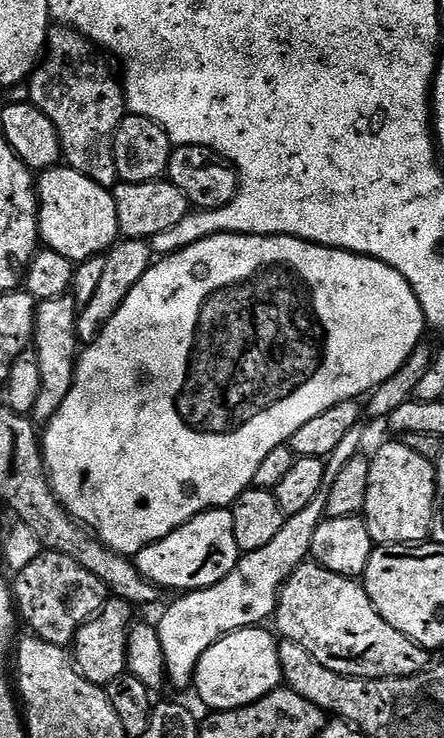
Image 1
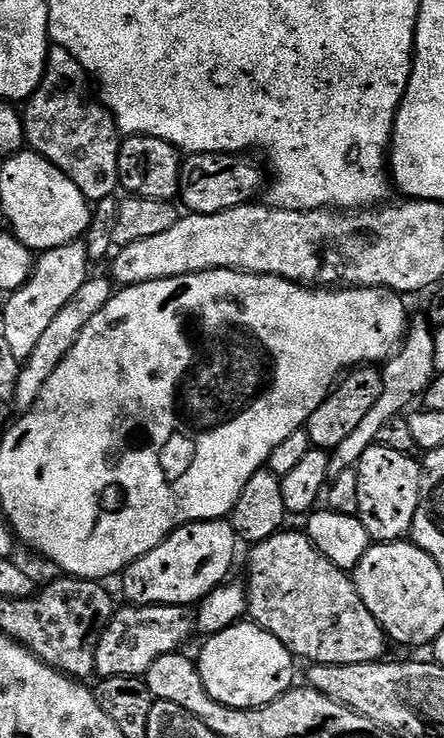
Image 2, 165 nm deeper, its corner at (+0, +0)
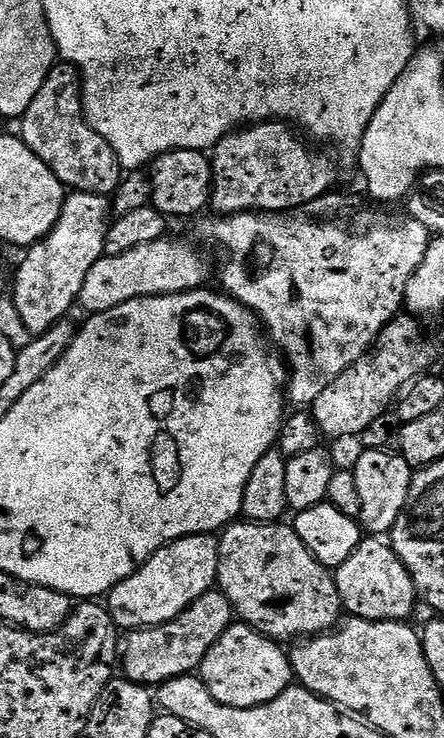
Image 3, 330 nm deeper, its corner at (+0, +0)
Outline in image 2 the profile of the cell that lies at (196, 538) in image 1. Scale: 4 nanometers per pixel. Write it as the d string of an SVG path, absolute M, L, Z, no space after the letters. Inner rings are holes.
M227 519L199 520L187 524L164 539L154 550L125 568L124 596L129 605L187 604L199 605L205 596L229 579L232 559L236 556L236 532Z

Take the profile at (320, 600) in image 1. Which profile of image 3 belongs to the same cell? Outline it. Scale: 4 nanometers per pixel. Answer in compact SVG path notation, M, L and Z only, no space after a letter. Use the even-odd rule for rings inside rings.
M284 522L227 525L219 537L220 569L216 575L219 591L232 604L233 613L277 642L333 631L342 620L335 575L312 557L312 551L298 538L295 527L286 525Z

